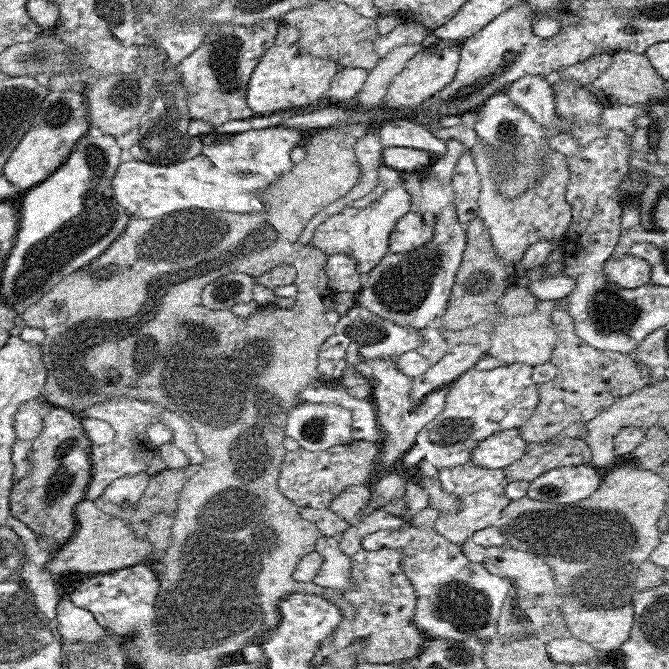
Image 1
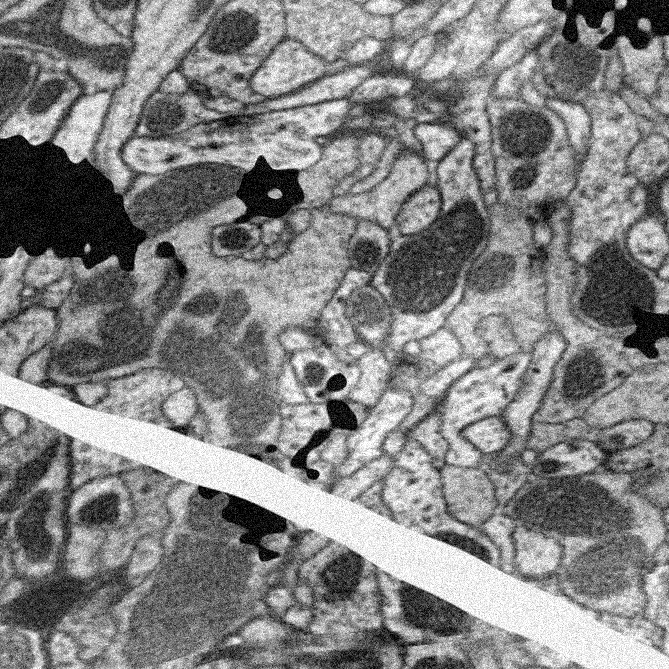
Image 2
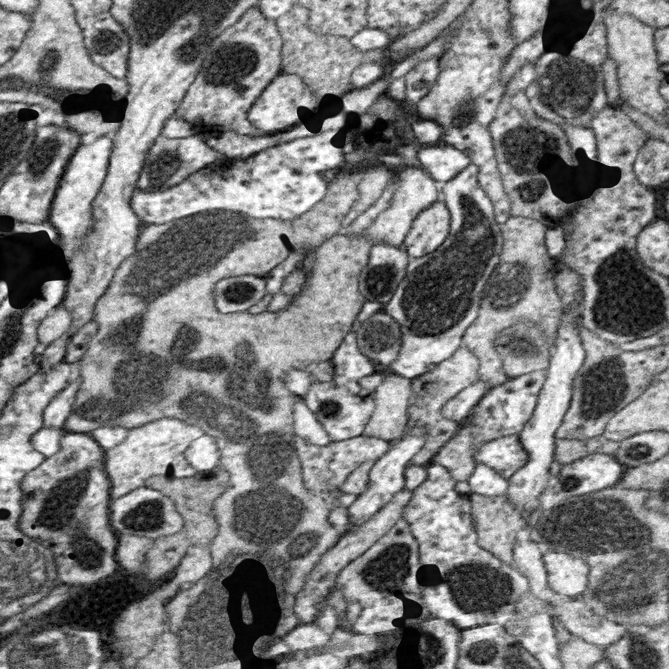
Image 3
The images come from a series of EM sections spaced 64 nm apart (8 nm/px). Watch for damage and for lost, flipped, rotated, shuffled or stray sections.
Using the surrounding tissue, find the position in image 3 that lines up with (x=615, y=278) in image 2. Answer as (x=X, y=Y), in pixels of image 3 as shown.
(x=629, y=287)

